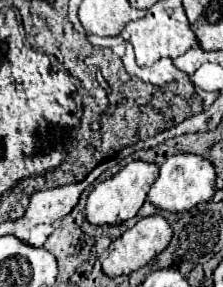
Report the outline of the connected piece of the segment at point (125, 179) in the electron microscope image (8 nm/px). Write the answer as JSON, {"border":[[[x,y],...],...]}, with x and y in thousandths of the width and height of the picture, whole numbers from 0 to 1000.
{"border":[[[601,557],[601,564],[565,571],[511,620],[466,627],[422,648],[422,662],[395,683],[395,711],[386,711],[386,767],[413,787],[475,787],[475,780],[529,787],[583,760],[601,760],[610,739],[628,732],[628,718],[646,711],[655,676],[700,620],[709,620],[700,571],[664,571],[637,557]]]}

